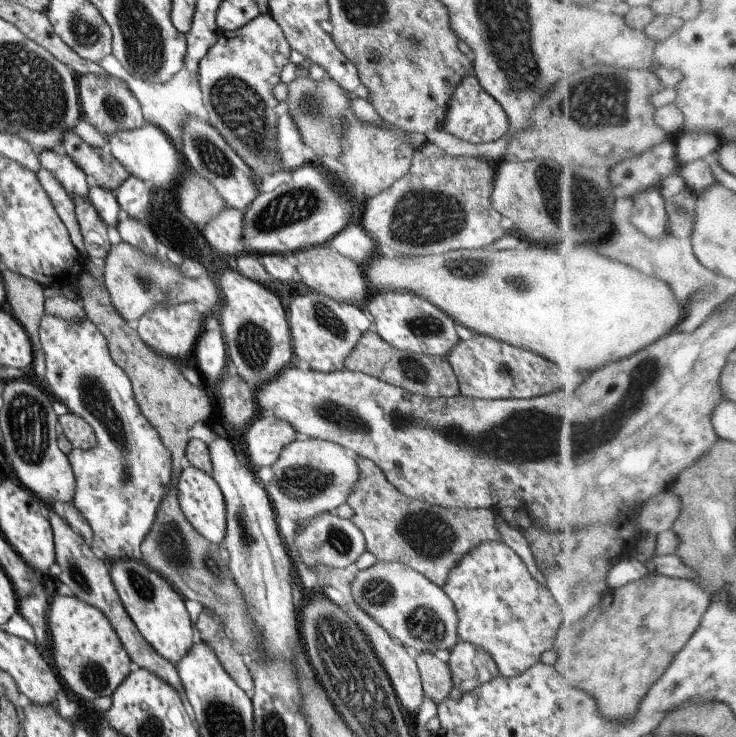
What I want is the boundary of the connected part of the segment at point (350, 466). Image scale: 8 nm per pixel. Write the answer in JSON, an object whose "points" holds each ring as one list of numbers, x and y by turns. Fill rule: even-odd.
{"points":[[298,438,290,446,282,448,271,468,274,478,271,484,265,486,270,502,277,505,279,519,284,522,292,520,296,526,320,512,333,513,338,507,346,505,354,486,361,479,356,454,334,442,315,438]]}

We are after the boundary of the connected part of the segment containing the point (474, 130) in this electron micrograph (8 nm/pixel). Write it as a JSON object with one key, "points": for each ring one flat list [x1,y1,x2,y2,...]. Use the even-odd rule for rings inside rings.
{"points":[[473,70,466,72,462,82,458,82,458,86,454,88,454,94,450,94,450,100,446,104,446,116,442,120,442,130,456,136,458,142,470,144,492,143,508,134,509,122,506,112,480,87]]}

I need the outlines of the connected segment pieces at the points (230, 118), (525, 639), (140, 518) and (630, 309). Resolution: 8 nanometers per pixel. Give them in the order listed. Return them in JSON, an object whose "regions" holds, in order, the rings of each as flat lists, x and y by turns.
{"regions":[[[261,14,240,29,219,31,218,42,200,60,198,86,202,91,211,125,226,138,226,142,234,152,252,168,254,176,260,179,262,176,270,176,282,170,282,164,278,164,278,146,276,146,278,125,276,106,279,102,274,96,274,90,281,85,280,76,284,66,290,62,290,50,280,26,269,14]],[[486,542,468,552,456,568,450,570,450,576,443,586,444,593,456,608,458,614,458,641,474,644,486,650,498,666,498,674,503,678,515,678,527,672,540,661,546,650,552,649,554,636,572,608,572,602,551,590,544,582,530,575,522,558,506,543]],[[45,313,44,316,42,316,42,322,40,322,39,326,39,338,44,354,46,354,44,378,46,378,46,383,48,384,48,388,50,388,50,392,52,392,57,401,66,405,68,409,70,408,73,415,77,415,87,424,90,424,90,427,93,429,94,435,97,438,94,448,87,450,73,449,72,452,67,455,75,477,75,492,72,503,75,508,78,508,79,512,82,512,82,516,86,518,86,521,92,530,93,538,92,546,90,548,98,548,98,550,102,550,106,555,106,558,110,561,117,559,142,561,141,544,146,537,146,534,150,531,150,528,152,528,154,520,156,520,158,508,162,506,162,500,166,500,166,494,170,492,170,482,172,482,172,456,170,456,170,450,168,450,166,444,160,440,160,434,158,434,157,429,154,428,154,426,146,420,146,416,142,414,142,410,135,400,129,377,124,373,124,370,119,368,113,362,112,358,110,358,106,338,88,318,84,318,84,320,80,320,80,322,66,322,66,320,62,320,62,318,56,318,56,316,52,316,52,314]],[[536,242,518,248,520,250,502,252,489,247,473,251,454,250,438,256,407,256,404,260,390,258,379,250,376,258,368,260,370,264,362,270,372,294,391,291,416,294,473,333,533,352,560,368,578,369,578,372,588,374,608,363,628,358,674,332,686,314,684,306,678,304,670,290,670,284,660,277,646,276,628,264,606,258,590,244,586,248,580,246,574,252,554,252]]]}

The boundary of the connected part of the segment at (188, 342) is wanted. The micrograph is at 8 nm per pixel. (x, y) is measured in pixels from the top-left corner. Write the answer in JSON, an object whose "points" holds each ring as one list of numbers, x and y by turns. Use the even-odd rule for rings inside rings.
{"points":[[194,303,158,304,144,316,140,316,134,323,142,342,152,348,152,352,158,352,162,356,168,356,172,360,185,360,192,354,198,342,198,338,204,332,204,316,198,312]]}

